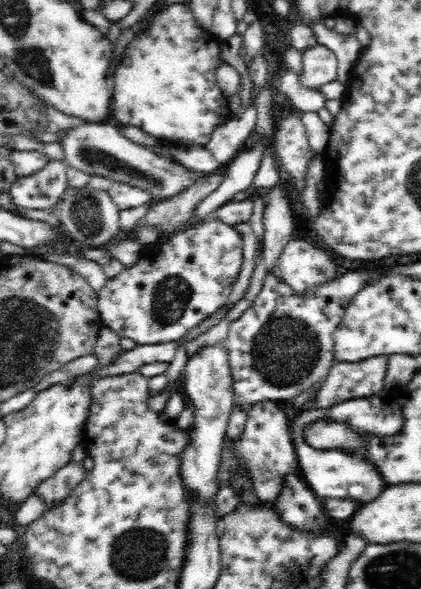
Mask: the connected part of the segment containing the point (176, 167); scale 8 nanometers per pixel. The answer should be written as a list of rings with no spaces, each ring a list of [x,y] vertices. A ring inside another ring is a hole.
[[[88,123],[77,129],[67,131],[71,133],[60,142],[63,144],[65,150],[64,161],[66,165],[74,166],[74,168],[78,168],[78,170],[82,170],[82,172],[90,175],[100,174],[116,181],[146,189],[146,191],[150,191],[154,195],[154,201],[166,200],[196,182],[195,179],[188,177],[184,173],[183,166],[178,161],[175,161],[173,158],[168,160],[162,159],[162,157],[156,157],[153,148],[141,147],[132,143],[124,135],[120,135],[116,126],[112,126],[109,123]]]

